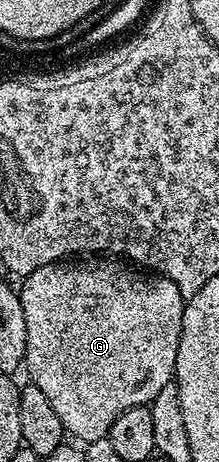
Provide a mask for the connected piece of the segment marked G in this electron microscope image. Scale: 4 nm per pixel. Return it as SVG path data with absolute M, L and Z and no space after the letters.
M69 257L64 261L45 263L37 267L30 275L24 276L20 284L19 294L23 305L23 317L27 321L27 349L25 350L24 366L29 367L28 378L43 393L47 393L47 401L51 401L51 409L55 409L59 421L63 421L66 432L77 439L103 439L108 436L111 425L123 409L143 407L152 403L155 393L163 389L163 385L174 382L179 353L179 333L183 329L183 313L185 312L186 296L182 295L179 285L168 279L166 275L146 273L128 262L117 257Z

